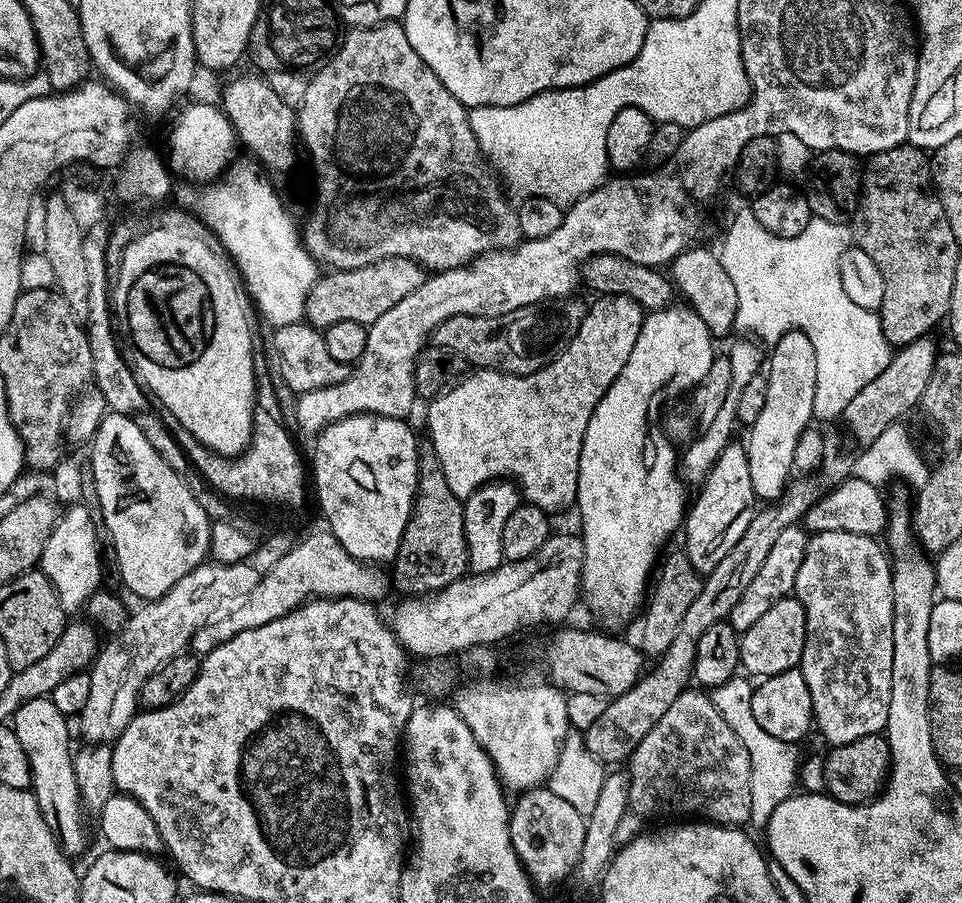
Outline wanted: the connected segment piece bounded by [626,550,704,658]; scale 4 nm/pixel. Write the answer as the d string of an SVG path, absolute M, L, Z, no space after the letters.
M682 550L665 555L658 566L658 576L654 589L643 607L642 613L627 627L626 638L630 646L634 646L646 658L659 658L666 650L670 650L670 642L678 634L678 626L686 615L694 598L698 598L698 590L702 590L704 576L694 570L694 562Z

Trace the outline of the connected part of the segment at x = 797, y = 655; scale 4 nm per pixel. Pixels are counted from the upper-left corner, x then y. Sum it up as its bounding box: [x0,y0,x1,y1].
[739,595,806,678]

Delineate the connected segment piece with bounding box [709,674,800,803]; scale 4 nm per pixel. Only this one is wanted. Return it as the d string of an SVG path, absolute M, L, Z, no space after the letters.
M737 674L728 679L721 687L711 689L709 696L714 702L716 710L722 714L726 724L734 730L734 734L742 742L750 758L750 770L754 768L778 768L778 772L770 772L770 782L778 788L778 800L782 803L786 797L793 795L794 782L797 783L800 770L800 757L798 758L797 747L782 742L781 739L773 738L767 734L756 722L751 705L753 698L753 683L742 674Z

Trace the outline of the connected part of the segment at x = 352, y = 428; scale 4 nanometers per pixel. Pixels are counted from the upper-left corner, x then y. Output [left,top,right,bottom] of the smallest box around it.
[310,416,418,566]

